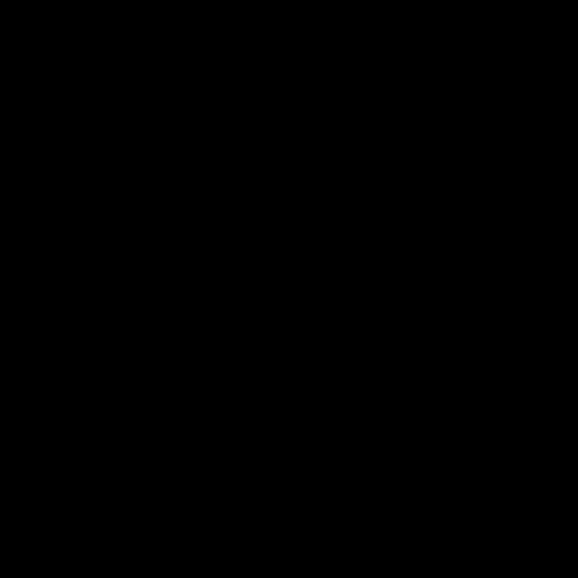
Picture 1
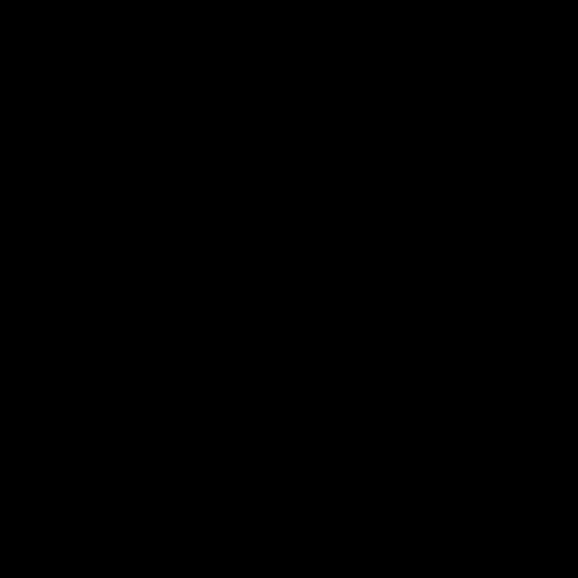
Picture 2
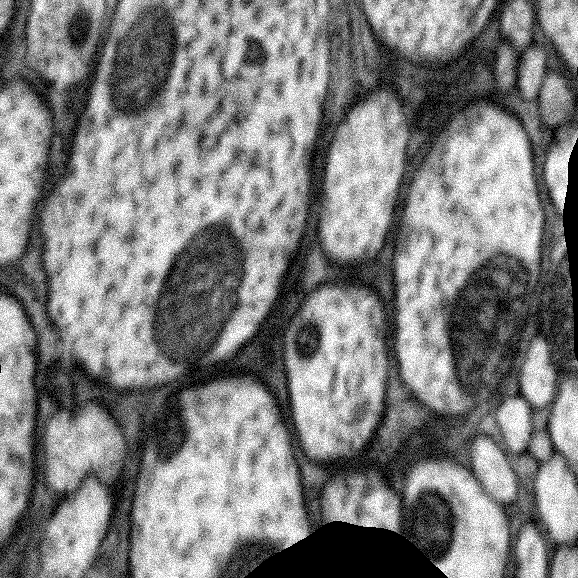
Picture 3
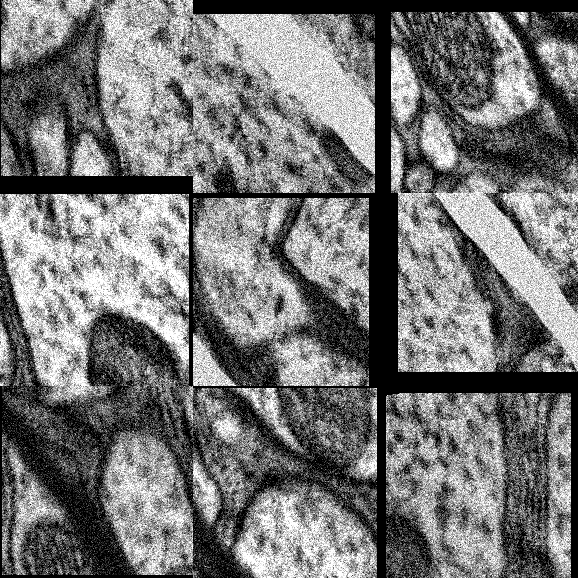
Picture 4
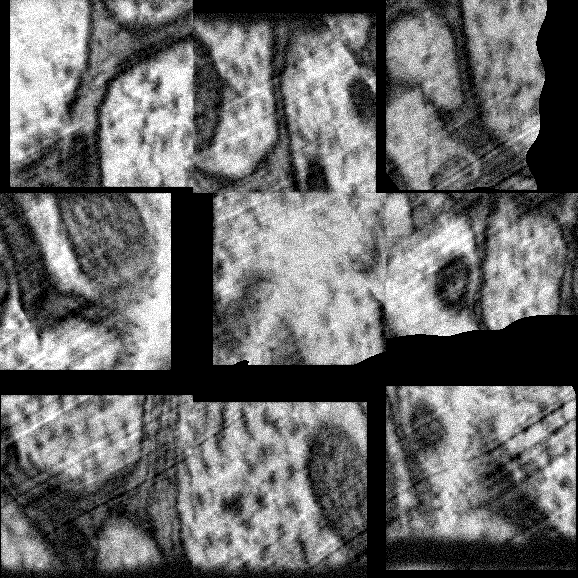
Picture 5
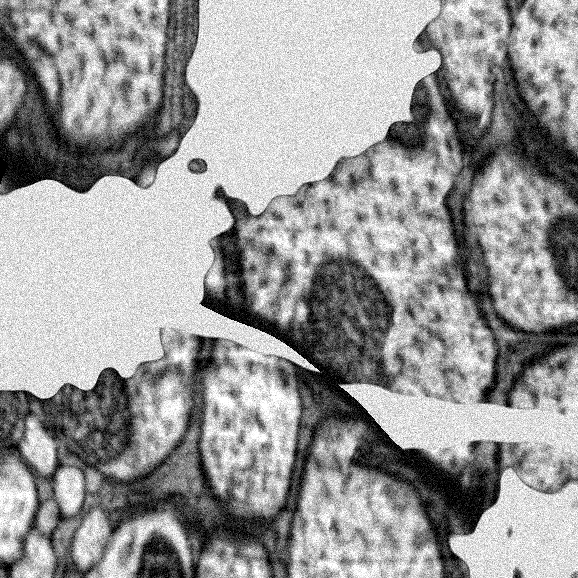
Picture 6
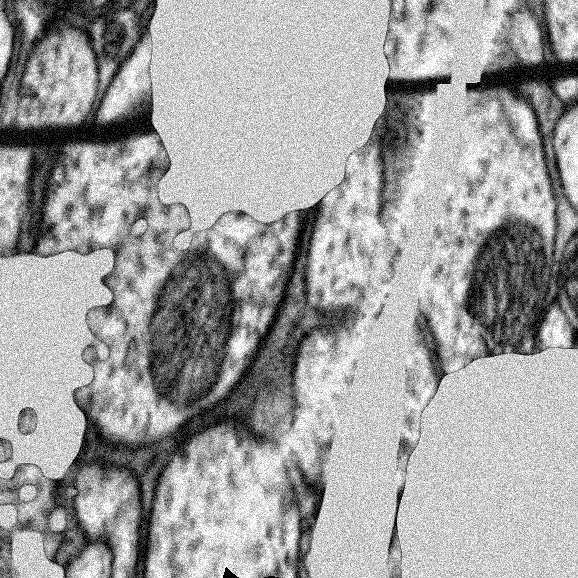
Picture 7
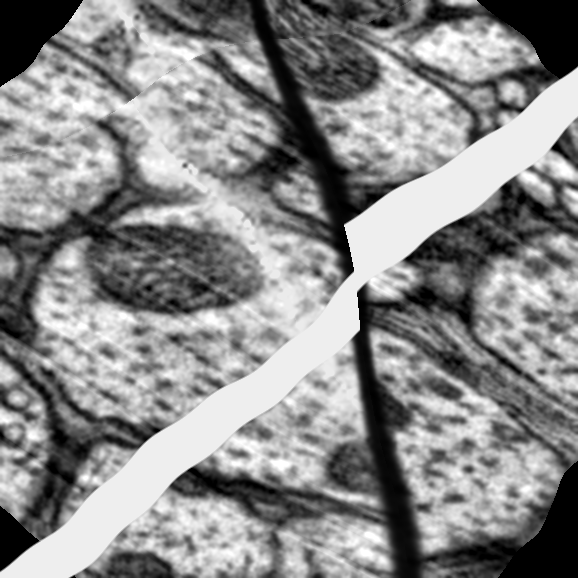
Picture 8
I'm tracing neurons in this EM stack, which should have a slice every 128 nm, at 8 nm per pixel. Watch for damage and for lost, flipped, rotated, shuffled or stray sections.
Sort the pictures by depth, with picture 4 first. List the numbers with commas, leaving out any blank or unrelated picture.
4, 8, 7, 6, 3, 5

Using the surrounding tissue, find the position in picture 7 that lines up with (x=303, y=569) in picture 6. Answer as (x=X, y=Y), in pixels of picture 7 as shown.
(x=283, y=526)

